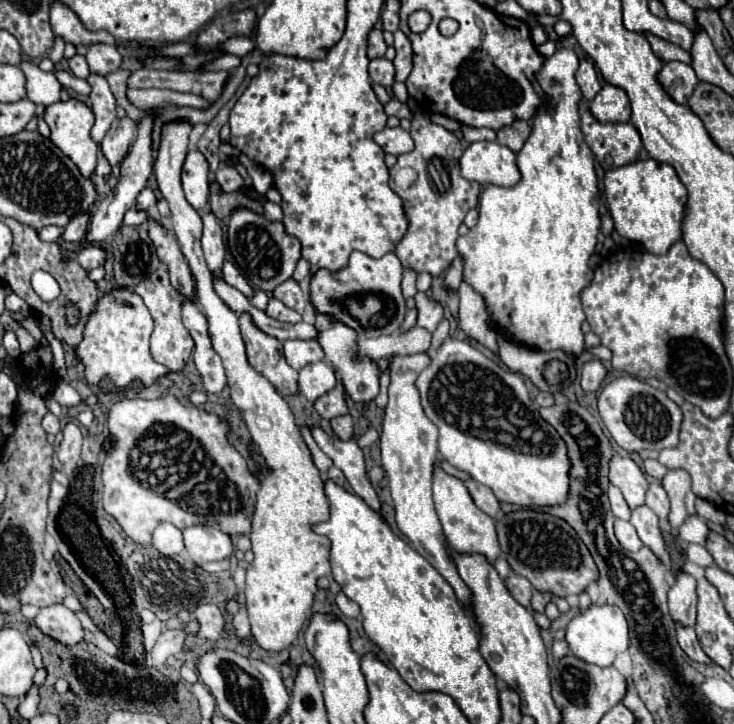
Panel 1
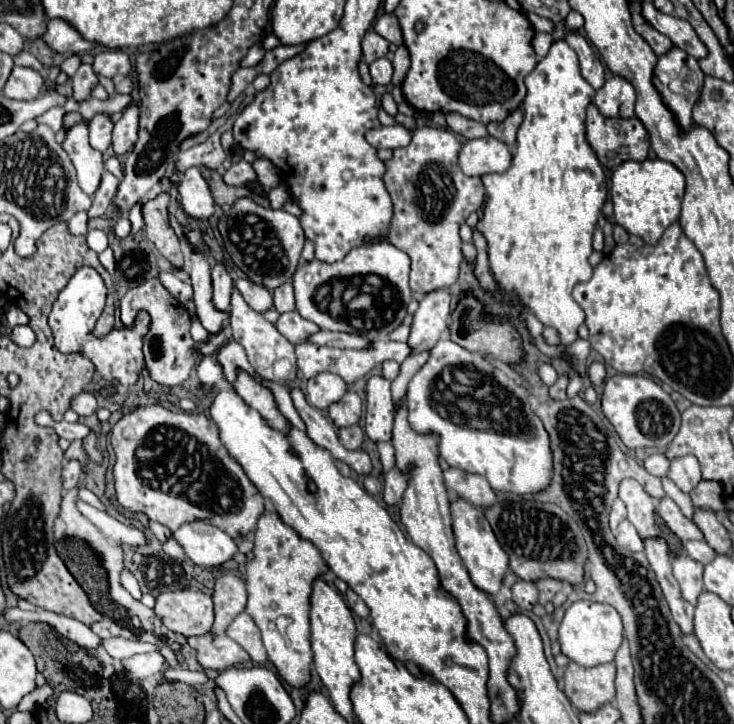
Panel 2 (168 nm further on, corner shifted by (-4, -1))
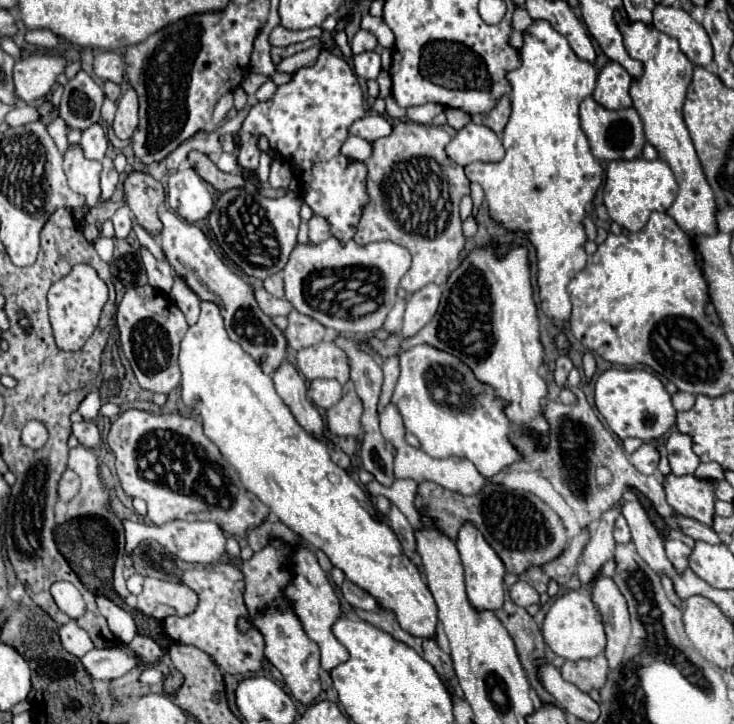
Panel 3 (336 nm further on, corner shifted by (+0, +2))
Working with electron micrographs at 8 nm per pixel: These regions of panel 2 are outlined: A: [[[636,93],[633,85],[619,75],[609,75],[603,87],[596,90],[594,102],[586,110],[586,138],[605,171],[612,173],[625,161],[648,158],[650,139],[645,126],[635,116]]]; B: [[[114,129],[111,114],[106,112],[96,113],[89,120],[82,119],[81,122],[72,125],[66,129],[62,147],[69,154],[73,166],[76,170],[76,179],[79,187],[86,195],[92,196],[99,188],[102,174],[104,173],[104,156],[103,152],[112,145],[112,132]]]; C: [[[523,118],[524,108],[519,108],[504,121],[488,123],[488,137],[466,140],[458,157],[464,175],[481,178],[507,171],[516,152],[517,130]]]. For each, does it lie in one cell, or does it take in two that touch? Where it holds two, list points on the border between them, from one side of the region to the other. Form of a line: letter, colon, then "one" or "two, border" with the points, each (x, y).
A: two, border (594, 102), (596, 108), (604, 116), (635, 116)
B: two, border (89, 124), (88, 139), (90, 144), (102, 152)
C: two, border (488, 136), (492, 135), (498, 138), (513, 152)

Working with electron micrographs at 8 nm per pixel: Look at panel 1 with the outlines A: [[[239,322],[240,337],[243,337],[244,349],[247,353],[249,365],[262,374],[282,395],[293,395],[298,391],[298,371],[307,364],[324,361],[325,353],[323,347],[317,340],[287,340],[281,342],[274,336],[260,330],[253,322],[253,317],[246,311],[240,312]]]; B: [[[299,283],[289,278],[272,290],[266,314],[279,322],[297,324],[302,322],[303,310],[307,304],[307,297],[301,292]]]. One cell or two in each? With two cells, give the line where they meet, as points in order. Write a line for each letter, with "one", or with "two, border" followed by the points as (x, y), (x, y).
A: two, border (283, 342), (284, 358), (297, 371)
B: two, border (270, 296), (276, 297), (300, 315)

